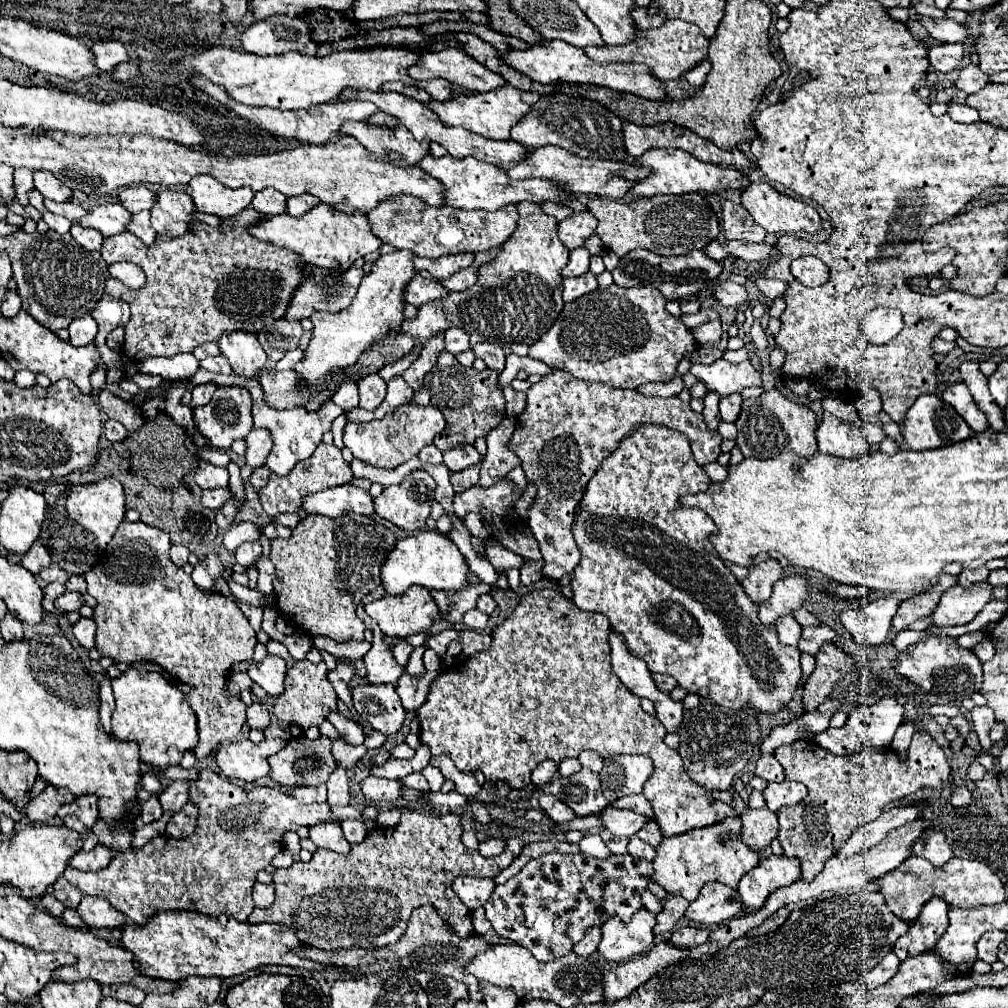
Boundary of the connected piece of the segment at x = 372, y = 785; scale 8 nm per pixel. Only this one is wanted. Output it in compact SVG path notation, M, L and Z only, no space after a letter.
M366 776L360 782L360 790L366 798L370 800L398 800L400 798L400 784L396 780L388 780L388 778L378 778L378 776Z

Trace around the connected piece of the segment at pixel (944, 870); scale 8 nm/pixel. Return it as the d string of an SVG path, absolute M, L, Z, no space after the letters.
M910 856L896 870L878 878L878 886L880 886L880 892L884 894L884 898L888 902L888 908L906 922L916 920L922 906L932 896L938 896L938 898L946 900L950 906L956 906L956 908L962 908L962 906L974 908L974 906L982 906L982 904L1000 904L1000 902L1006 900L1004 884L1000 882L1000 878L986 864L982 864L978 860L956 858L956 856L952 860L948 860L946 866L940 866L940 868L932 866L924 858Z

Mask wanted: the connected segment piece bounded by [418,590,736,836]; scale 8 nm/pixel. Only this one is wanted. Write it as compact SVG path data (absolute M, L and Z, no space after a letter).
M532 590L528 592L522 602L518 604L518 608L514 610L514 614L510 618L506 618L504 624L500 624L494 634L492 634L492 644L488 650L484 652L478 652L470 658L464 658L464 660L458 660L454 662L448 670L444 670L434 682L432 682L432 688L430 688L430 694L428 694L428 700L424 702L424 706L420 706L418 710L418 718L422 722L420 726L420 738L430 746L432 754L434 756L450 756L456 764L456 768L460 772L474 772L474 770L480 770L484 772L486 780L504 780L510 788L524 788L524 786L530 786L530 772L546 758L554 760L554 762L560 762L562 758L576 758L582 750L594 750L598 752L600 756L608 758L608 756L614 756L614 754L646 754L652 758L654 762L654 774L648 778L648 782L644 784L644 796L650 800L652 808L654 808L654 820L658 822L660 826L660 832L664 836L676 836L676 834L684 834L684 832L690 832L694 828L702 828L702 826L710 826L712 822L720 822L724 820L726 816L736 816L736 812L720 802L720 800L714 800L712 794L708 790L704 790L702 786L698 786L696 782L692 782L692 778L688 776L688 772L684 770L684 764L682 764L682 758L678 754L678 750L670 748L664 744L664 736L666 736L666 730L664 726L660 726L660 722L652 716L652 714L646 714L642 708L640 708L640 698L636 694L632 694L622 682L620 678L616 678L616 674L612 672L612 666L610 666L610 646L608 646L608 632L610 632L610 622L608 618L604 618L602 614L596 614L596 612L586 612L586 610L580 610L572 600L564 598L558 590Z

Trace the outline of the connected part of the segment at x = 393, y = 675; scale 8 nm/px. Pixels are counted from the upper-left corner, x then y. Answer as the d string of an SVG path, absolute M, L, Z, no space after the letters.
M376 630L376 638L372 638L372 648L362 658L368 670L366 682L396 686L398 678L404 672L404 668L392 656L392 646L398 642L400 638L388 638L382 630Z

